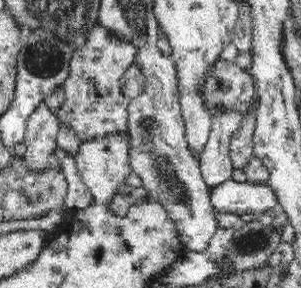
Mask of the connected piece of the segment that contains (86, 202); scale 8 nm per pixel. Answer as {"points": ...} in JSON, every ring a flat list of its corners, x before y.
{"points":[[58,149,58,159,63,166,63,174,67,181,67,194,65,206,70,210,87,209,95,205,94,195,88,191,74,166,73,158,67,156,65,152]]}

